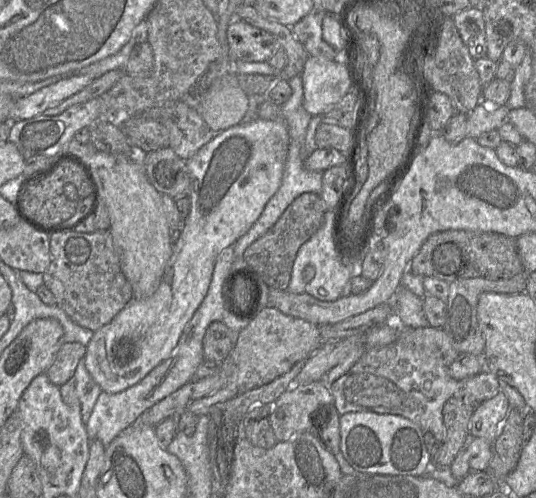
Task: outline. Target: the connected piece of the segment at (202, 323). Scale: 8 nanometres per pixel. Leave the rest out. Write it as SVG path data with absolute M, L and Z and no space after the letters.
M227 247L217 256L207 294L193 317L184 327L180 339L169 358L152 369L134 386L119 393L102 392L99 395L89 420L85 424L90 441L99 440L107 447L123 430L131 426L144 411L192 381L197 368L205 360L203 339L206 330L214 321L222 321L226 309L222 292L225 281L233 271L233 260L229 260L229 255L230 247Z

